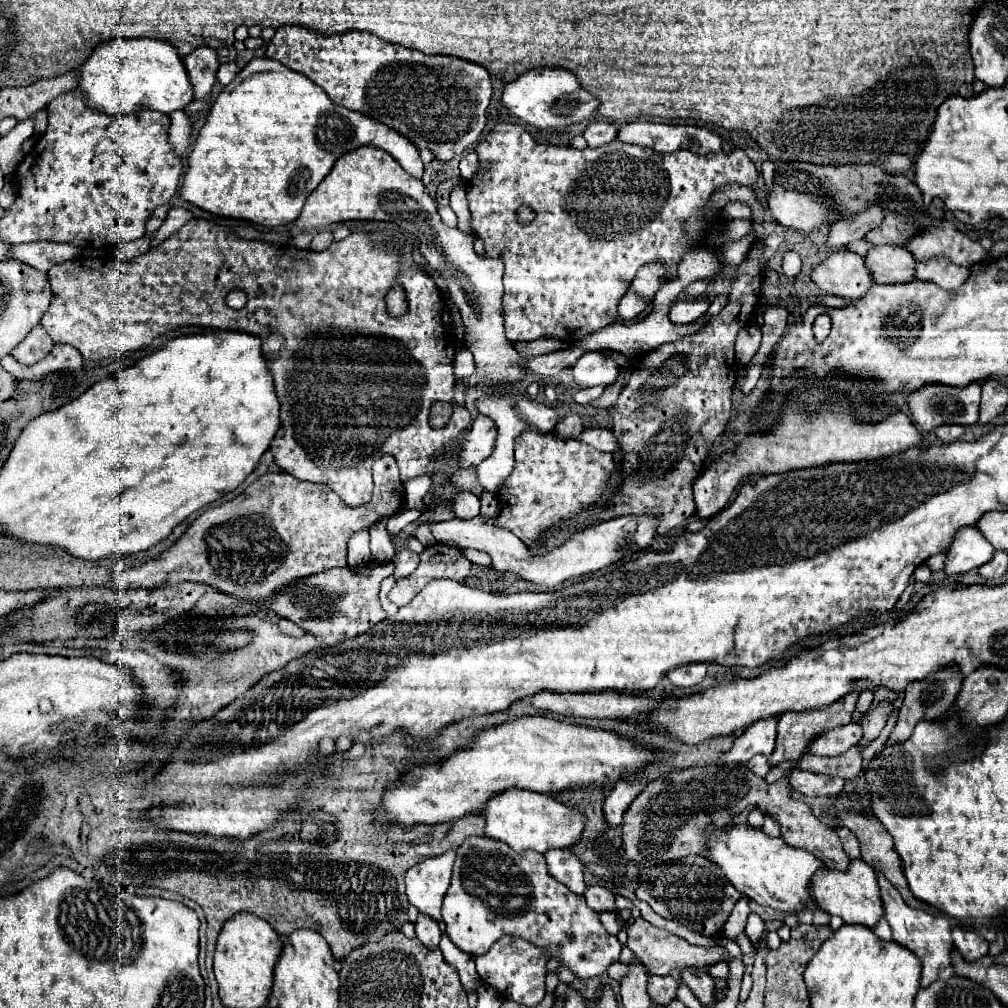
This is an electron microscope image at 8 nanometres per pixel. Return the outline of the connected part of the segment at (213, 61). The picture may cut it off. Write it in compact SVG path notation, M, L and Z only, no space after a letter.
M199 47L183 59L183 65L185 65L189 81L193 85L195 97L197 99L207 97L215 85L215 73L219 67L217 53L209 47Z

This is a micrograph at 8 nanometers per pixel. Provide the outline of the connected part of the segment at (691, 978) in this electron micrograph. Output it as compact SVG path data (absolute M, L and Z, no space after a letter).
M687 967L683 971L679 971L683 983L695 993L695 997L703 1003L703 1005L713 1005L713 993L715 993L715 985L713 985L713 977L711 975L699 975L699 971L687 971Z

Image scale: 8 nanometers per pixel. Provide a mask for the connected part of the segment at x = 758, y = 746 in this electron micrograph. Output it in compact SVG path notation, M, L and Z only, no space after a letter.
M765 719L749 725L733 743L733 747L719 757L719 763L747 763L753 755L771 755L775 749L777 719Z

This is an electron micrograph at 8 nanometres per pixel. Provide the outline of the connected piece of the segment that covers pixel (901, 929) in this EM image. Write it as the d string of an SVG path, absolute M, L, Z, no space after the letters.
M877 877L879 881L879 889L881 889L881 903L883 903L883 911L885 911L885 919L889 921L891 929L893 929L893 941L897 941L899 945L907 947L909 951L913 951L921 963L923 963L923 973L921 973L921 987L931 985L937 979L947 979L953 975L953 967L951 967L951 933L949 933L949 919L947 917L935 917L929 915L921 909L911 909L899 895L899 891L887 881L887 877Z

